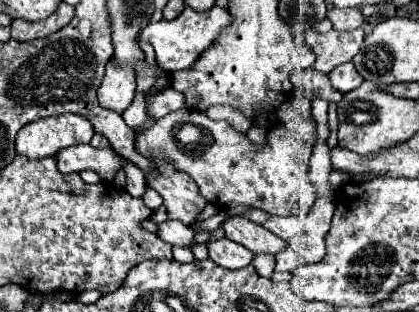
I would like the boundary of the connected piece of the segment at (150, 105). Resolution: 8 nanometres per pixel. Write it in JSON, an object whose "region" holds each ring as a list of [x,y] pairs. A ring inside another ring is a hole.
{"region":[[[172,87],[156,93],[156,95],[150,95],[146,99],[146,111],[154,117],[154,119],[160,119],[164,115],[168,115],[170,111],[174,109],[182,109],[184,107],[184,95],[174,91]]]}

